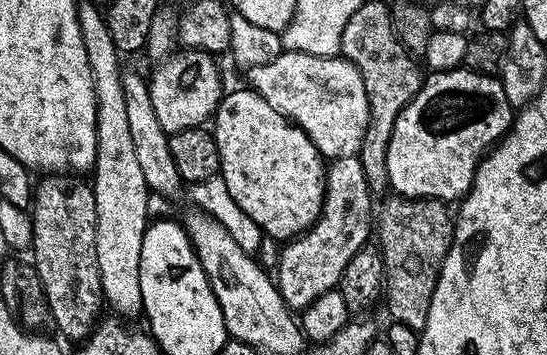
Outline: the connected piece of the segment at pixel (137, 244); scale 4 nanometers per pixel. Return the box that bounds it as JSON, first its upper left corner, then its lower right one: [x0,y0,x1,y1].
[79,17,151,319]

